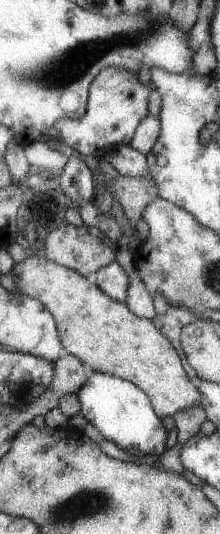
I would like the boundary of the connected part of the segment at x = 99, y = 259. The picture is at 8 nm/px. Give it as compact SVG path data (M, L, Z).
M64 222L56 230L51 230L45 240L45 253L48 260L63 267L70 267L85 276L108 266L115 260L116 251L116 242L108 238L98 226L90 226L86 223L77 228Z

